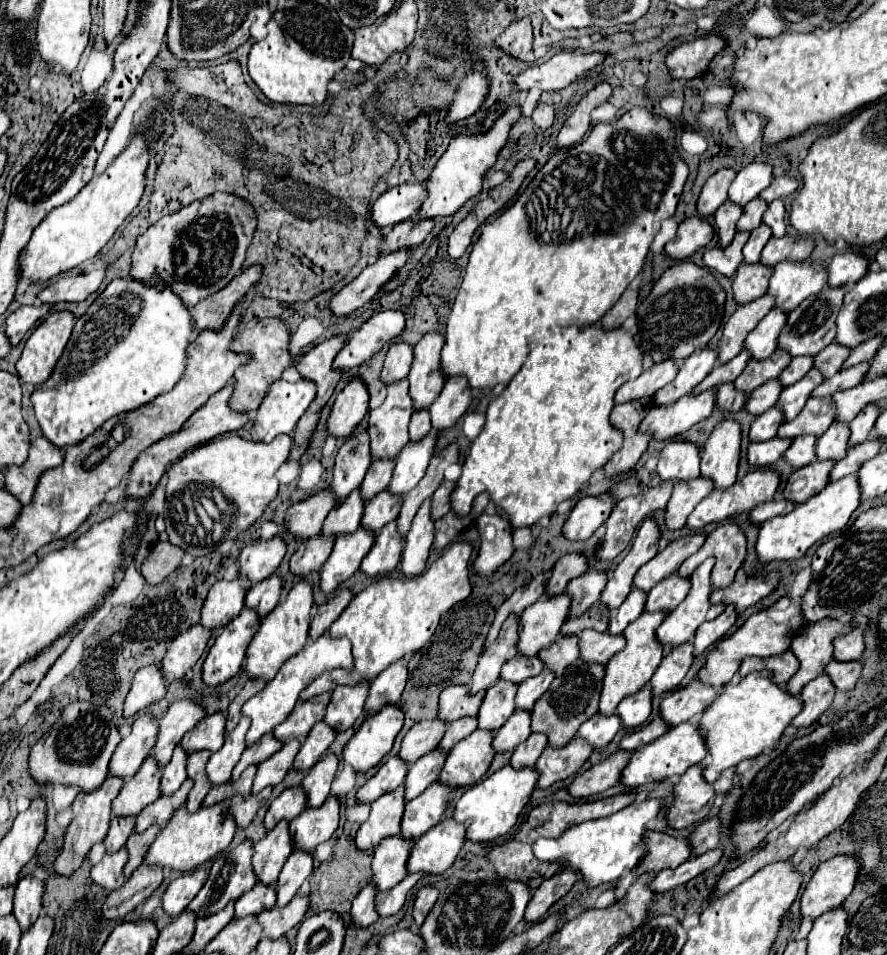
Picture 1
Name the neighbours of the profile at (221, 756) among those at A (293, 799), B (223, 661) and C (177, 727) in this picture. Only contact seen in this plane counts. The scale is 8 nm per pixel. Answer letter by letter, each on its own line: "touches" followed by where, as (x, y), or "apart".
A: apart
B: apart
C: apart

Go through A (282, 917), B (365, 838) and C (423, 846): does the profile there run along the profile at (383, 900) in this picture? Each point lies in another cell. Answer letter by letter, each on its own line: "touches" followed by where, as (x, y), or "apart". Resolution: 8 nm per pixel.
A: apart
B: apart
C: touches (414, 873)

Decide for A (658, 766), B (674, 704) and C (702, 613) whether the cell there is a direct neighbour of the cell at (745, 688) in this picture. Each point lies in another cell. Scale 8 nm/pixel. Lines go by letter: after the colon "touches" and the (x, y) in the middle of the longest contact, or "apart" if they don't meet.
A: touches (705, 739)
B: touches (710, 704)
C: apart

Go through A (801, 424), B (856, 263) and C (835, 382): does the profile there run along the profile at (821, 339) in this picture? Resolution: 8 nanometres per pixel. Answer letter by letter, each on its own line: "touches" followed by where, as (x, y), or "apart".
A: apart
B: touches (836, 288)
C: apart

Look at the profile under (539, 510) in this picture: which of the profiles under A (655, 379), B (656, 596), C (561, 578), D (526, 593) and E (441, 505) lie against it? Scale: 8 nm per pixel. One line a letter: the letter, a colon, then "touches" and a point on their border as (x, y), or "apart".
A: touches (623, 384)
B: apart
C: apart
D: apart
E: touches (449, 496)

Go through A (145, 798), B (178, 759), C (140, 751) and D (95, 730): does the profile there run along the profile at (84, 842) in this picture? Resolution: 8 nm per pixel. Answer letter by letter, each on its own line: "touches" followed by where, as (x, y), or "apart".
A: touches (115, 798)
B: apart
C: touches (116, 777)
D: touches (95, 788)

